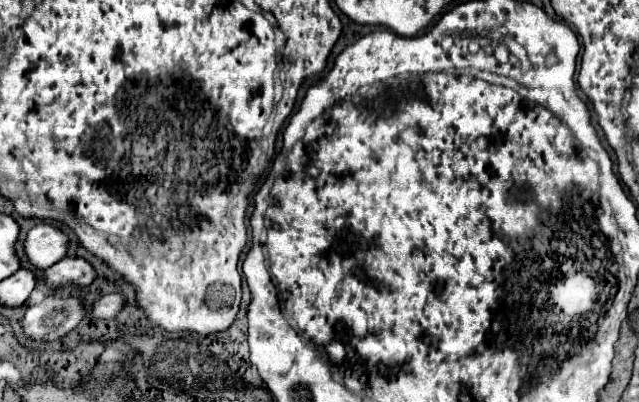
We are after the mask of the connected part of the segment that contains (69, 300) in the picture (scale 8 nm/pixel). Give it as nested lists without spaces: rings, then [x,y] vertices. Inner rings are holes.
[[[46,297],[38,305],[30,305],[22,317],[22,331],[32,341],[60,341],[86,315],[82,301],[76,297]]]

